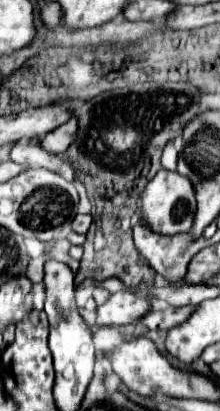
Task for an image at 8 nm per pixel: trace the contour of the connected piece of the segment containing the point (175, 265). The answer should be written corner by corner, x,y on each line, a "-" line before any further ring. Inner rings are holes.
142,217
134,225
134,243
150,267
160,273
172,287
180,287
192,255
204,249
204,237
196,239
192,233
160,235
154,233
142,221

